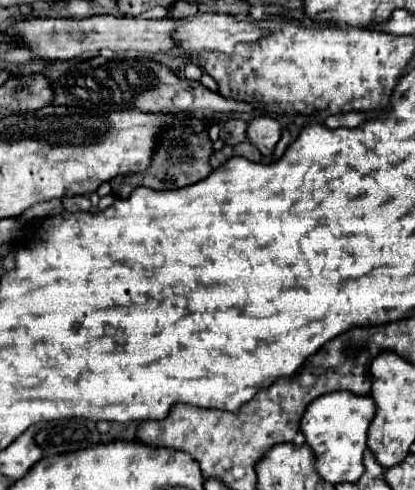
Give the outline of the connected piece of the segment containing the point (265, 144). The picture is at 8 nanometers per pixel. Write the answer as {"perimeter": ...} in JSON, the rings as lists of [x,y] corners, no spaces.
{"perimeter":[[[256,116],[250,124],[248,124],[248,140],[264,154],[270,156],[276,142],[280,140],[280,124],[278,120],[270,118],[270,116]]]}

